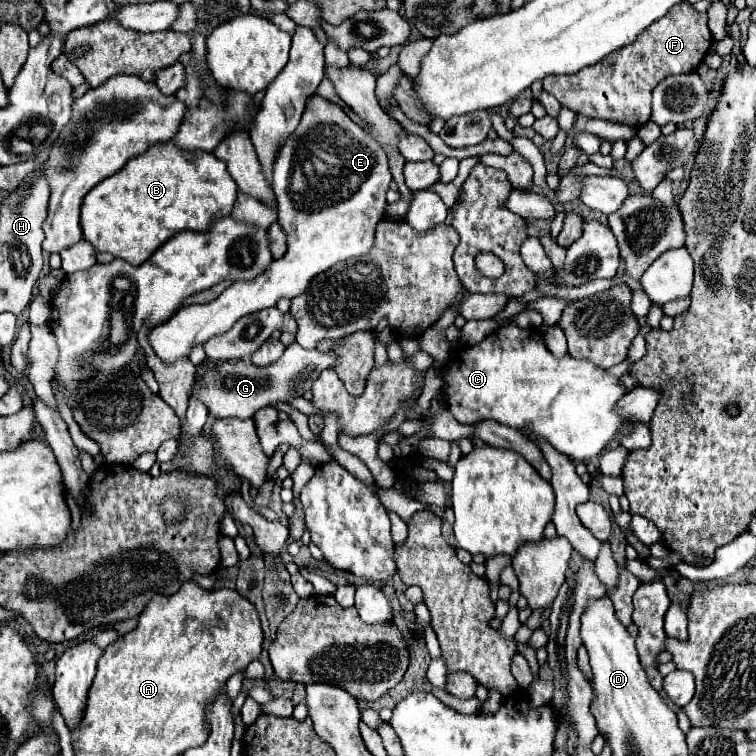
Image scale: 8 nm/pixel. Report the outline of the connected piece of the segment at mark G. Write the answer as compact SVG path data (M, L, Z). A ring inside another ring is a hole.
M292 342L290 346L286 346L284 354L276 362L272 362L272 366L258 368L252 366L252 362L236 360L236 362L222 362L204 374L198 374L192 396L200 400L208 408L208 412L216 418L234 416L246 420L254 418L254 414L264 406L276 402L290 402L292 398L302 396L306 390L312 388L320 372L332 368L334 362L336 362L334 352L318 352L316 348L306 350L300 344Z

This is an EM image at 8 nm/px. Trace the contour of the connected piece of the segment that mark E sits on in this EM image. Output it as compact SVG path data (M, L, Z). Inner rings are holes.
M312 96L308 98L306 110L302 114L302 120L296 128L296 132L288 138L288 142L280 148L276 164L274 164L274 178L272 188L278 200L278 224L282 226L284 234L288 236L288 250L280 260L274 260L268 268L268 272L258 274L254 280L248 282L234 282L230 288L226 288L216 300L208 304L190 304L182 306L168 322L156 326L150 330L150 346L156 352L160 360L166 364L174 364L178 358L184 358L192 352L194 346L204 344L206 340L226 332L234 322L238 322L242 316L260 312L264 308L276 306L280 298L296 298L304 294L308 284L314 276L328 270L336 262L344 262L348 258L356 258L362 254L368 254L374 244L374 230L376 224L384 218L386 210L386 192L392 182L392 174L388 168L388 158L384 150L376 144L376 140L362 130L358 124L354 124L348 114L320 98ZM320 150L334 156L338 164L320 164Z

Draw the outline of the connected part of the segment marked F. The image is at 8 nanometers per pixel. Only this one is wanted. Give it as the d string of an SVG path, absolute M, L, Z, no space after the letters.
M682 2L680 6L672 6L660 22L648 26L632 46L624 46L608 54L604 62L588 66L572 76L548 76L542 80L542 88L556 96L564 108L580 116L642 126L650 120L650 100L656 84L672 74L696 70L710 46L712 34L708 30L708 16L696 12L692 4Z

